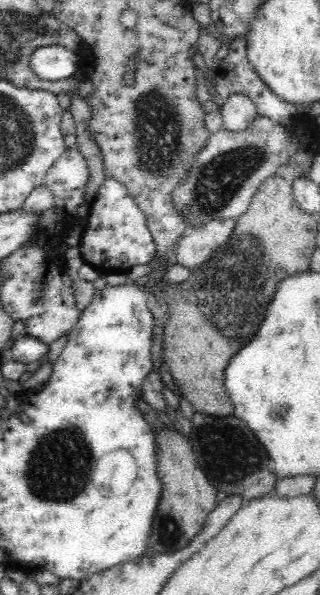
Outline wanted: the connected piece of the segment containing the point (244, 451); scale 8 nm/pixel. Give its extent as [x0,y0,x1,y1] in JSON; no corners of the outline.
[189,411,278,504]

